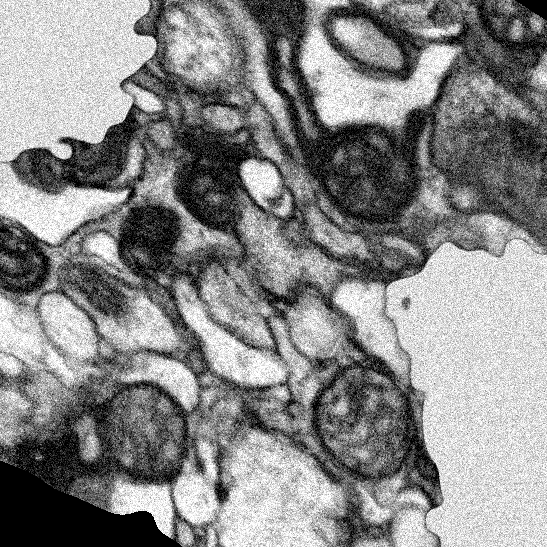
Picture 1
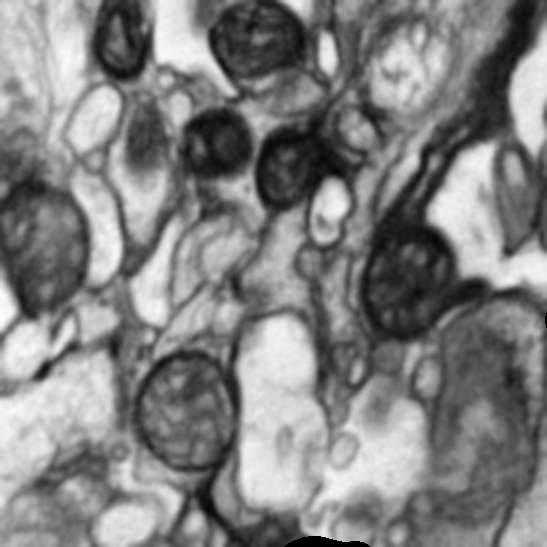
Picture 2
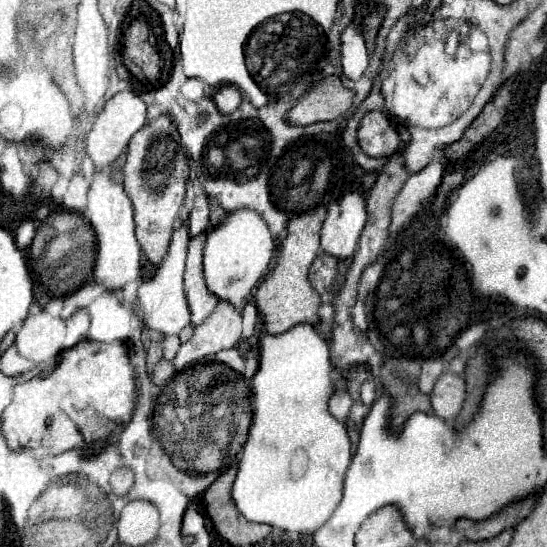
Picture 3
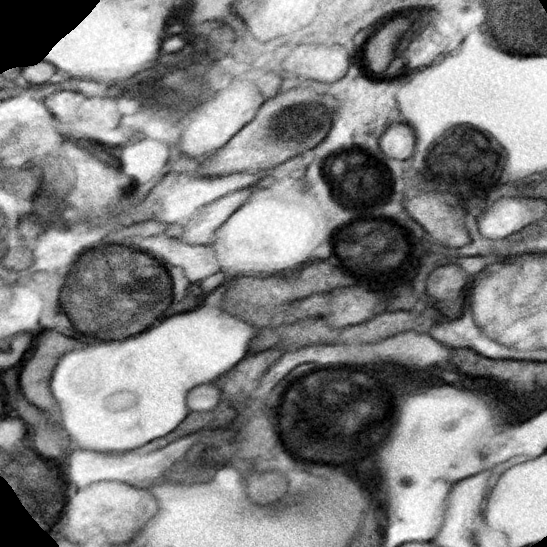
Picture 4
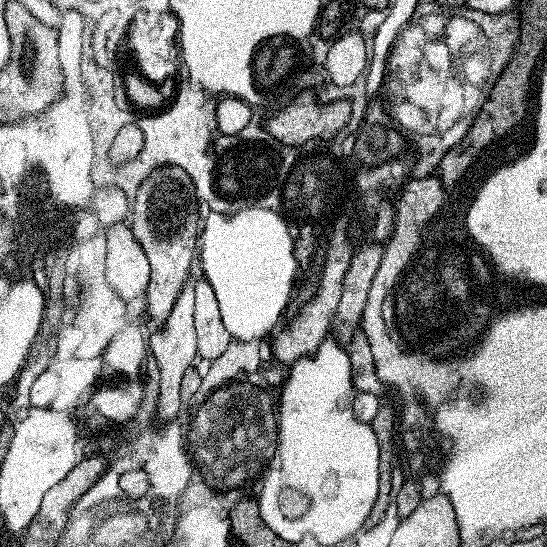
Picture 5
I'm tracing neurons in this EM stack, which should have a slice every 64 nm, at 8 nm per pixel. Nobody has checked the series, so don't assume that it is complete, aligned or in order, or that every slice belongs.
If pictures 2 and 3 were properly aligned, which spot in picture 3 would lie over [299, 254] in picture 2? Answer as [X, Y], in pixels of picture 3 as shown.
[311, 265]

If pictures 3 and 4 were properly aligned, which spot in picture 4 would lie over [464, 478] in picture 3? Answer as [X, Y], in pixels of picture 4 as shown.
[205, 544]

